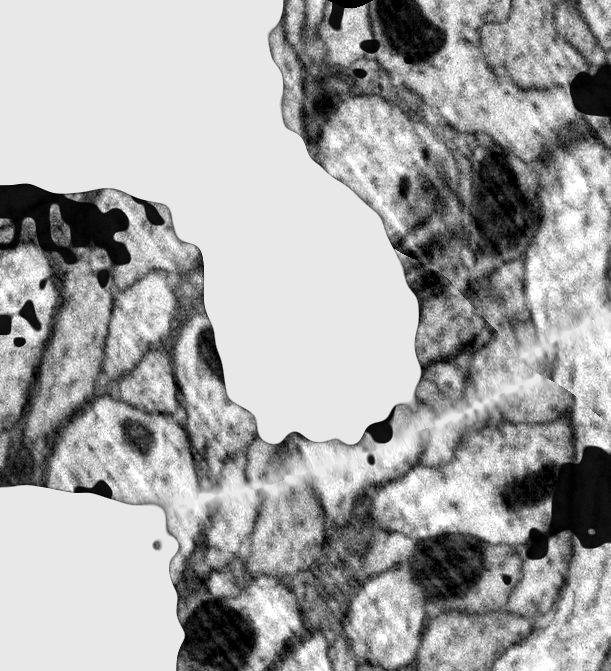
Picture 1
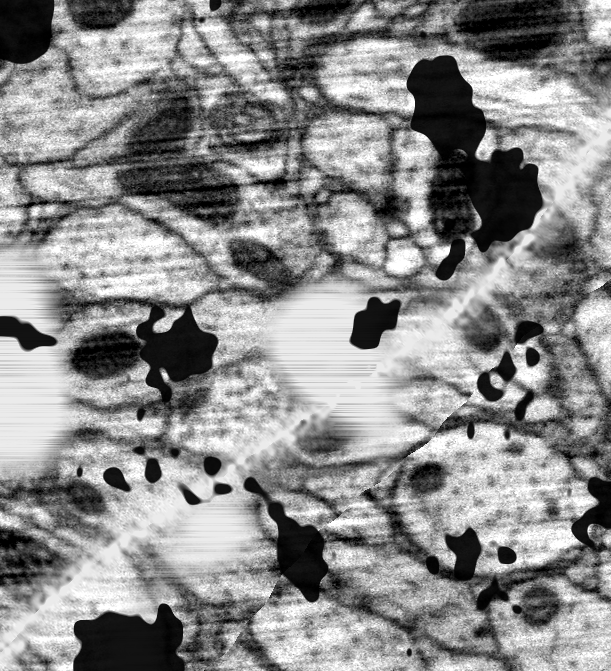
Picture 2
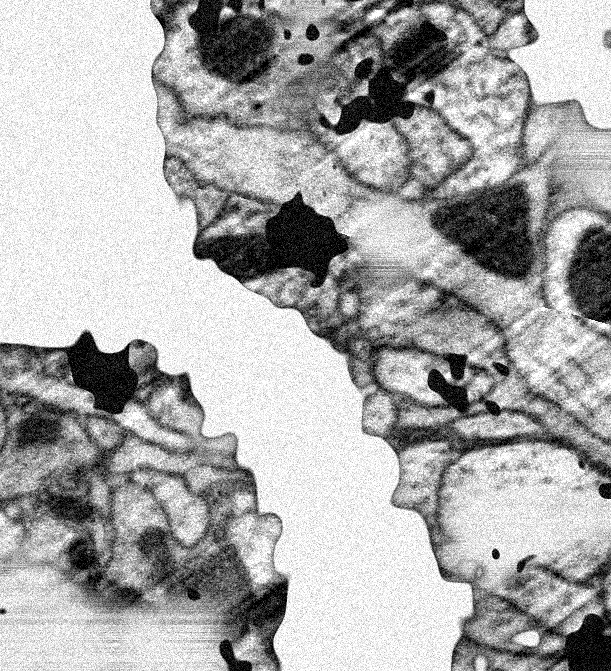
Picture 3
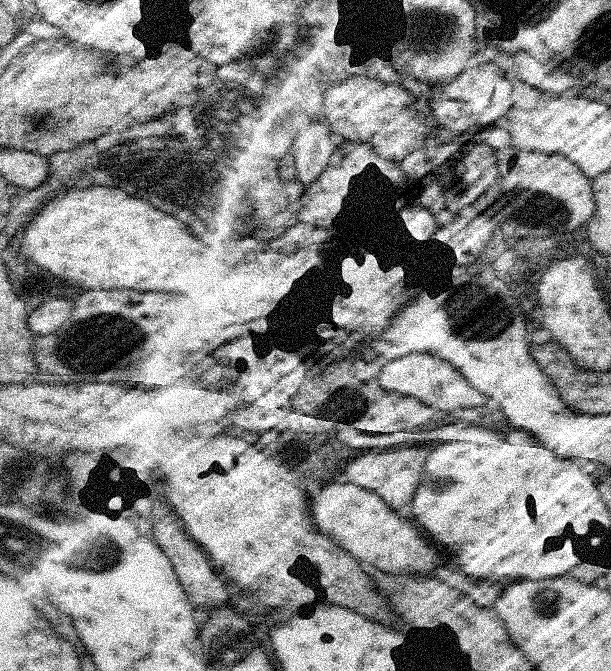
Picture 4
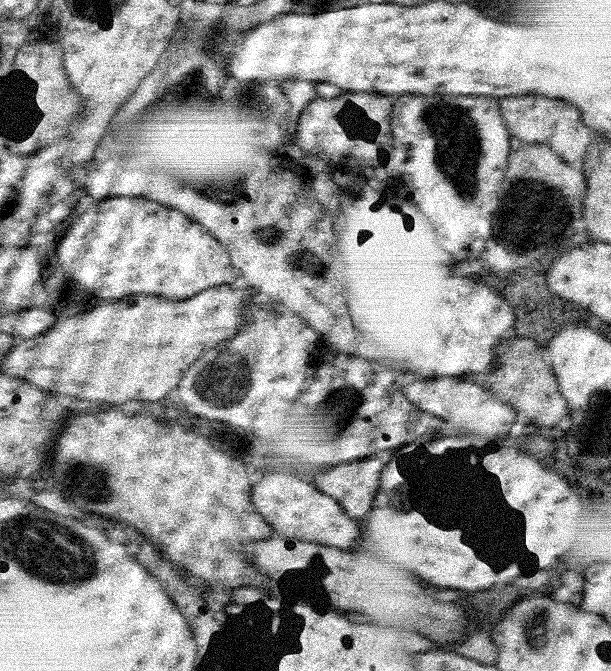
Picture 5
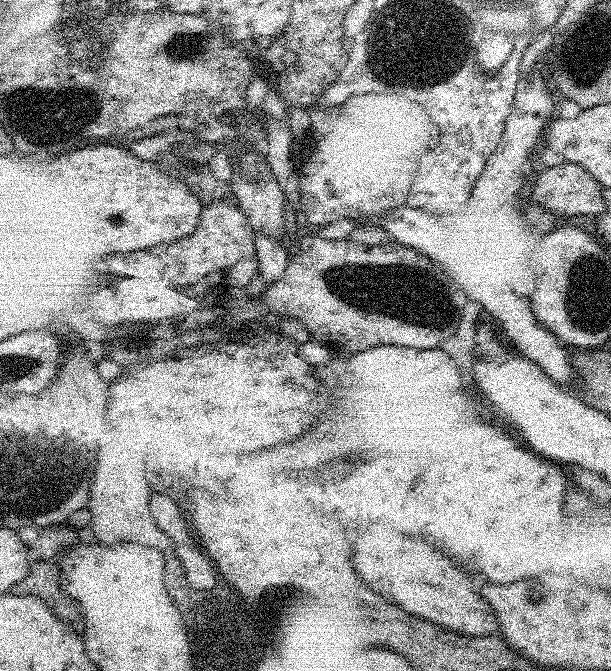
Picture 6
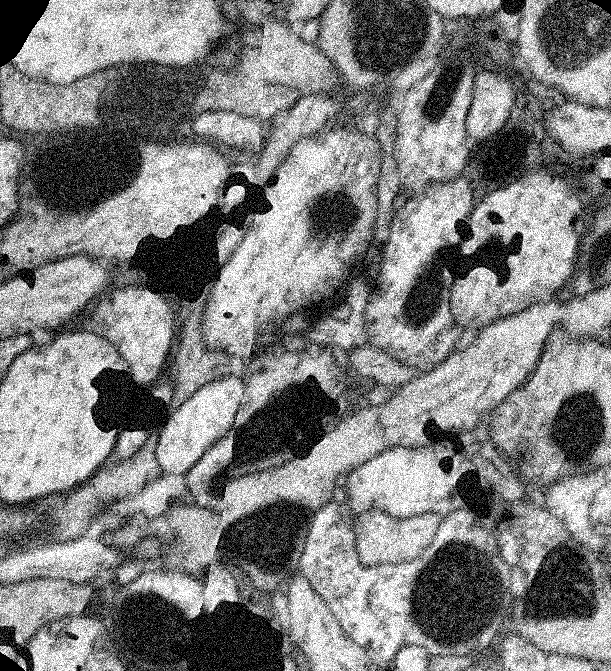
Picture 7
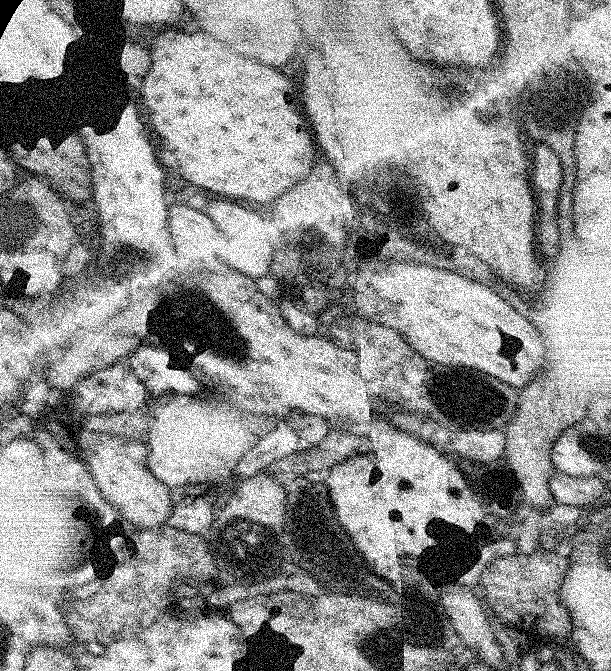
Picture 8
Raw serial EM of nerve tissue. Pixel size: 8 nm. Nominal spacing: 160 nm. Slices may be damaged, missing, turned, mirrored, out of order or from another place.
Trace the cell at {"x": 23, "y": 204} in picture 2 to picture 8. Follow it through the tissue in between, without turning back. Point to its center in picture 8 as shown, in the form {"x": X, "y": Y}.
{"x": 521, "y": 590}

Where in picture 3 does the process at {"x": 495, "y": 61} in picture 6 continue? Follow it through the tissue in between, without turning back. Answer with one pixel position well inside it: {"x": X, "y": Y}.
{"x": 511, "y": 40}

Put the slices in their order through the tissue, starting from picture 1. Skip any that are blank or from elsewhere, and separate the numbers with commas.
1, 5, 2, 4, 8, 6, 7, 3

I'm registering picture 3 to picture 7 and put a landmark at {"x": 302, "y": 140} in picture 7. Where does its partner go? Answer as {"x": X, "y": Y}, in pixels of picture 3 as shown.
{"x": 177, "y": 448}

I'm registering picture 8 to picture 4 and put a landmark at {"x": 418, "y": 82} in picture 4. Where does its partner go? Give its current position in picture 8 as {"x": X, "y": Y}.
{"x": 88, "y": 497}

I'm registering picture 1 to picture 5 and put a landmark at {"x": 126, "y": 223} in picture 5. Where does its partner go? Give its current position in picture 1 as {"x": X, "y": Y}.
{"x": 398, "y": 154}

